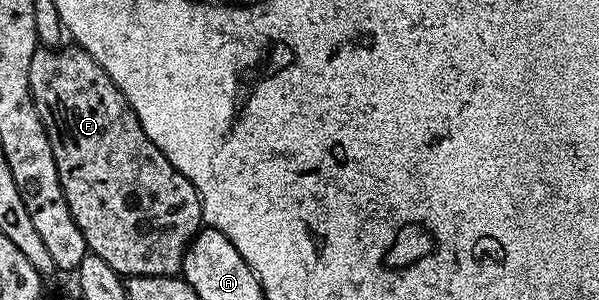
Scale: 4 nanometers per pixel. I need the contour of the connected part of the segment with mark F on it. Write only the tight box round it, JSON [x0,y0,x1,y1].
[30,43,202,277]

